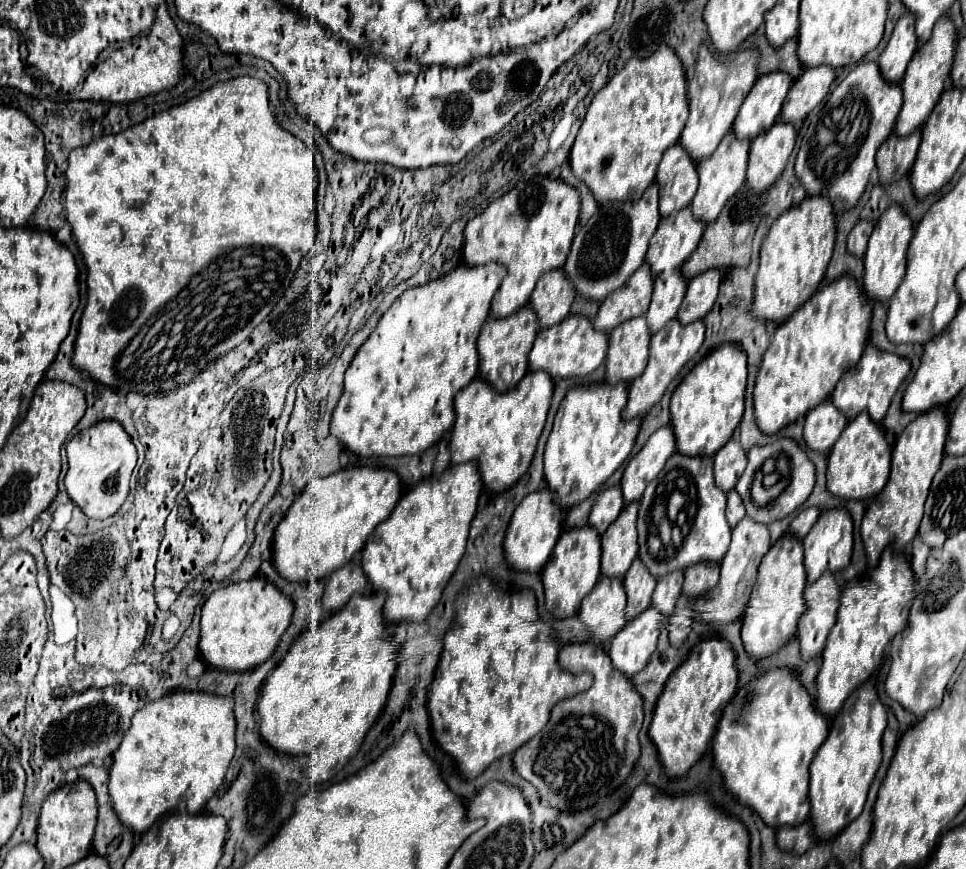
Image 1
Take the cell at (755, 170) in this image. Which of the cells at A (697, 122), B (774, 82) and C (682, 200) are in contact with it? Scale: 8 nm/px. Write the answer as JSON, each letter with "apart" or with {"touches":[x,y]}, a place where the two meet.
{"A":"apart","B":{"touches":[765,130]},"C":"apart"}

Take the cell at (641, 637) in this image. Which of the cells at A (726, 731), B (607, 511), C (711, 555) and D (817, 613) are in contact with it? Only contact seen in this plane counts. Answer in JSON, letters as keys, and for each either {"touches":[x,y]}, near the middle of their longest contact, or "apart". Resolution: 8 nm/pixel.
{"A":"apart","B":"apart","C":"apart","D":"apart"}

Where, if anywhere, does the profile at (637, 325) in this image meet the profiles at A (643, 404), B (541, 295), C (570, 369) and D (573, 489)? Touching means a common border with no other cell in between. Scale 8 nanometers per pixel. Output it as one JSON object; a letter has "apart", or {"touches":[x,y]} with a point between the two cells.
{"A":{"touches":[646,364]},"B":"apart","C":{"touches":[607,347]},"D":{"touches":[616,382]}}

